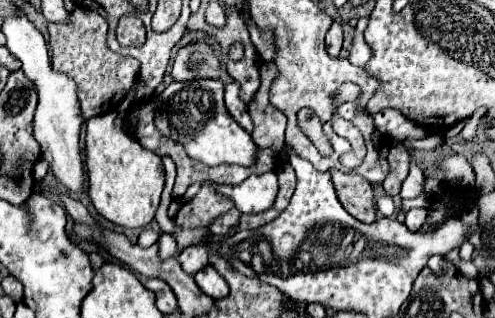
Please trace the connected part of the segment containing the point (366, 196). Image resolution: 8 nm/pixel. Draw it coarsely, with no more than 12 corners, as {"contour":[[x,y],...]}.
{"contour":[[332,169],[342,207],[364,223],[376,221],[372,185]]}

